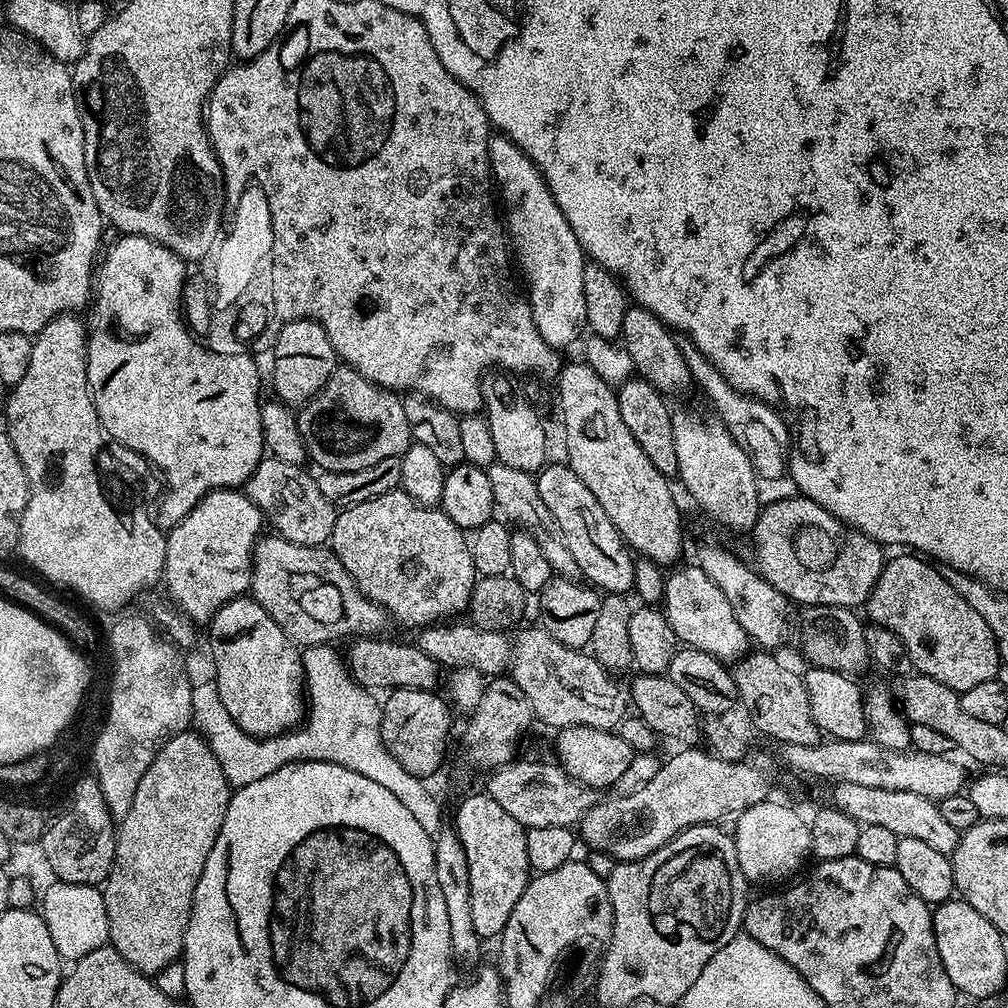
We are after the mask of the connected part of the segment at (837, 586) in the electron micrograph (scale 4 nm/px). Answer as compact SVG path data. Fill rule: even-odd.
M799 494L782 502L765 504L753 526L750 539L756 543L755 567L760 577L774 590L778 590L792 601L793 605L820 607L844 607L853 610L867 605L868 596L874 590L886 563L885 549L856 528L843 524L834 514L830 514L818 502Z

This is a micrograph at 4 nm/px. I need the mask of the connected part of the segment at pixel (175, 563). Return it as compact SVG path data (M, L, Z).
M220 488L217 492L208 492L178 522L178 526L167 529L166 535L166 562L164 563L163 587L168 587L172 595L171 603L188 620L197 625L204 626L211 621L215 612L223 604L235 600L237 596L243 596L252 587L252 554L256 550L256 542L261 539L266 528L266 519L263 512L243 491L234 488Z

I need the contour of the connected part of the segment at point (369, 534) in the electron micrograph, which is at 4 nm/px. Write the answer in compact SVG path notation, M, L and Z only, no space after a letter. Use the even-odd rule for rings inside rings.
M398 487L393 492L378 494L378 498L370 498L370 502L358 502L358 506L339 509L330 551L336 555L338 562L342 562L360 593L383 608L395 623L397 620L408 628L419 630L459 617L456 615L467 609L478 579L468 541L465 529L459 528L443 510L420 504Z

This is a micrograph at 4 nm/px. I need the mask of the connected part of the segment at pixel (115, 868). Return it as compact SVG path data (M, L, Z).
M185 730L164 743L146 774L142 774L130 810L119 817L114 862L102 885L108 938L110 947L118 950L130 967L145 976L155 977L166 966L181 959L194 890L198 878L202 878L202 870L206 870L206 858L210 858L218 830L222 830L222 818L226 818L226 806L232 794L233 789L226 774L222 774L222 766L218 766L218 758L214 758L208 741L195 730Z

